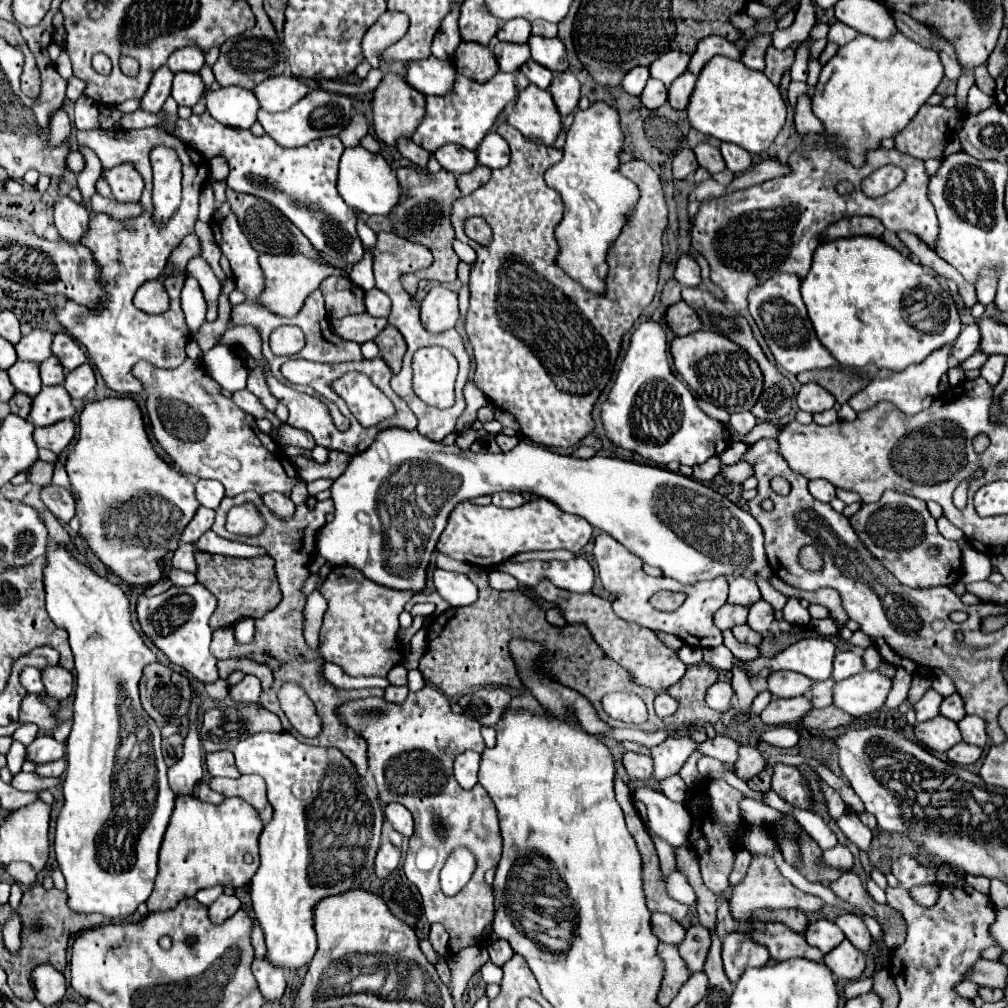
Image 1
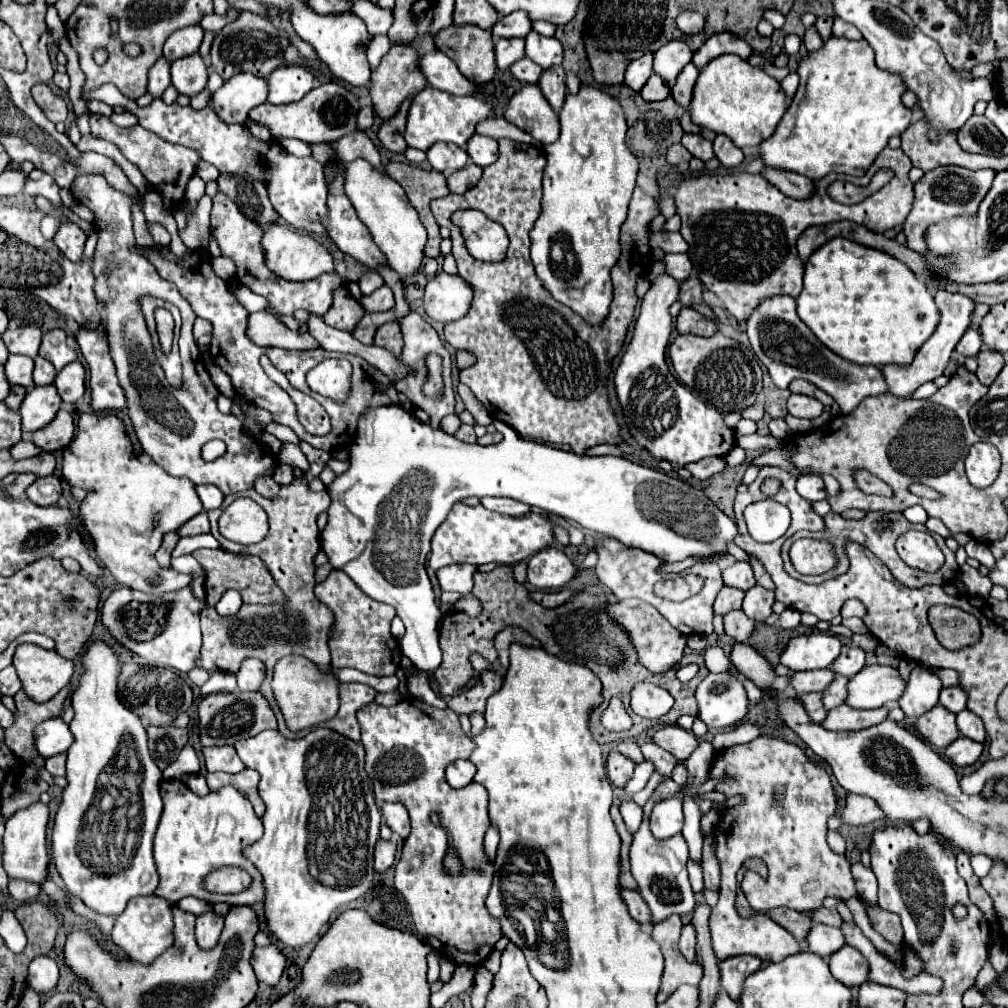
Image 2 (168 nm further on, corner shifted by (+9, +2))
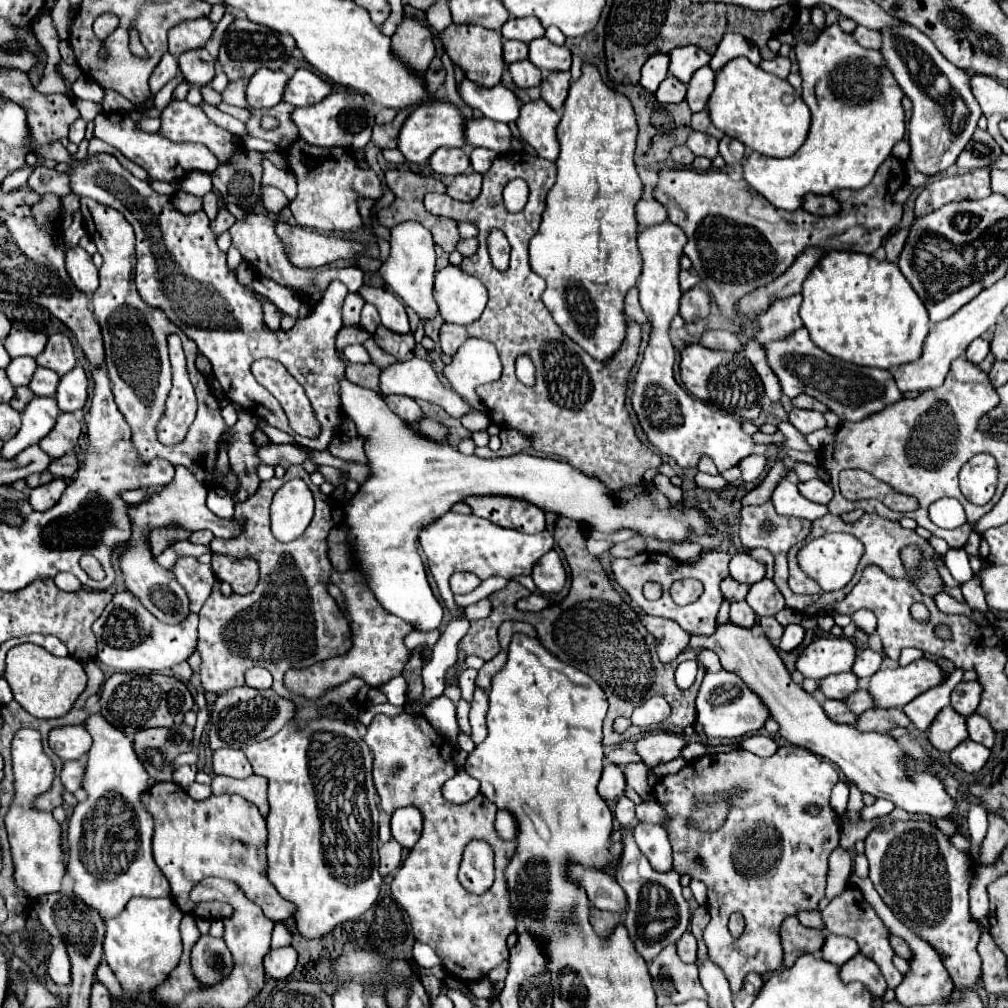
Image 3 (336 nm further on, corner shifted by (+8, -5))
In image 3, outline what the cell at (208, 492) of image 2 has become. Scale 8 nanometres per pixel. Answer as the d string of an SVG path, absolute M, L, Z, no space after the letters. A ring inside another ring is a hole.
M211 489L207 495L207 507L221 519L231 519L235 511L235 501L225 489Z

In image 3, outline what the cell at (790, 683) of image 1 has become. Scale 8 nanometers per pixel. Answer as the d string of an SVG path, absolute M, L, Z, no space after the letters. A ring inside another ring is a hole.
M837 673L821 681L821 691L831 699L847 699L859 689L859 677L855 673Z

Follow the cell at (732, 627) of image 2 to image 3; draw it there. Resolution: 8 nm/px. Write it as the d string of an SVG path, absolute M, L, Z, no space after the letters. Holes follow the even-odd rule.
M735 601L735 603L731 603L731 621L735 621L735 625L753 627L753 623L755 623L755 613L753 613L753 609L747 605L747 601Z

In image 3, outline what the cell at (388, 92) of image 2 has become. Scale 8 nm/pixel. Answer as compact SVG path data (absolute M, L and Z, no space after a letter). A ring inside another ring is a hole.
M403 17L393 33L393 51L415 71L425 73L435 57L433 33L415 17Z

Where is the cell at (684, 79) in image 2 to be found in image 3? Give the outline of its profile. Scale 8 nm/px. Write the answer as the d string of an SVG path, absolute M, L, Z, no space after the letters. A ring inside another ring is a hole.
M709 65L695 71L687 89L687 103L691 111L703 111L707 107L713 87L715 87L715 71Z

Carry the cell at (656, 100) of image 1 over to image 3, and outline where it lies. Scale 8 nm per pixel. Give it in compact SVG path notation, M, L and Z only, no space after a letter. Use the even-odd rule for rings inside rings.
M669 75L657 89L657 99L661 103L681 103L685 99L685 93L687 93L687 85L681 83L677 77Z

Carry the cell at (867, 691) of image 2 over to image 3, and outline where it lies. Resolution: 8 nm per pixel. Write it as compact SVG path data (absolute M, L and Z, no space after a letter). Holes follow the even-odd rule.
M923 657L907 667L879 669L869 681L869 693L875 697L877 707L903 707L917 695L941 685L945 677L935 661Z

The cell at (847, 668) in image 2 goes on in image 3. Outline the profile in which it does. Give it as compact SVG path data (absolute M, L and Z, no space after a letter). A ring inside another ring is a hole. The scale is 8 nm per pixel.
M863 649L857 659L855 659L855 665L853 665L853 673L859 677L859 679L867 679L871 677L873 673L877 673L883 665L883 655L875 649Z

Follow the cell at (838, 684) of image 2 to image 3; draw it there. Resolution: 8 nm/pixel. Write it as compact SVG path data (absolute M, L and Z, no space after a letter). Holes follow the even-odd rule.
M861 683L861 687L859 687L859 691L855 691L851 697L847 697L845 699L847 701L847 705L851 705L851 711L853 713L865 713L867 709L873 709L875 707L875 699L873 699L873 695L867 691L867 687Z

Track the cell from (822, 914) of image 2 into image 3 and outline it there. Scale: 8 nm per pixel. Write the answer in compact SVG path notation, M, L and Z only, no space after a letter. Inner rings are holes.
M799 911L795 917L797 917L799 923L805 925L805 927L823 929L823 921L819 921L819 911Z

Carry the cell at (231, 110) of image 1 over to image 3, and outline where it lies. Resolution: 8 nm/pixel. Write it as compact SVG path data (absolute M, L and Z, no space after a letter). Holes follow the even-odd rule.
M259 69L259 73L249 79L247 101L251 101L255 107L273 107L283 99L287 81L289 77L283 71Z

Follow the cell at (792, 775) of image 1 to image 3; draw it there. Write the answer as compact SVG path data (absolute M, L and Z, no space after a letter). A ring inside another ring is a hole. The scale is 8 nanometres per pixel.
M787 745L787 747L779 747L777 753L773 757L757 757L749 751L731 751L731 753L713 753L713 755L703 755L695 761L689 761L685 763L683 767L683 775L681 771L677 773L671 773L671 775L665 775L659 779L659 783L653 787L651 791L651 799L655 803L659 803L667 815L667 821L663 821L663 829L667 831L669 835L669 841L671 841L671 847L673 847L673 865L675 865L675 871L679 875L689 875L691 879L697 879L697 881L703 881L705 887L707 887L707 911L711 915L711 921L705 929L705 943L709 947L709 957L721 965L721 969L727 973L727 979L731 983L731 993L739 993L747 973L757 973L757 975L765 975L769 971L779 971L783 967L783 947L781 947L781 937L779 937L779 929L781 929L781 923L785 917L796 915L799 911L809 910L815 911L821 897L825 895L825 879L827 879L827 859L831 855L831 851L839 845L839 831L841 831L841 825L839 825L839 817L837 813L831 809L829 805L829 795L831 795L831 789L833 785L839 781L839 775L835 771L835 767L825 761L825 759L819 759L815 753L803 749L803 747L795 747L795 745ZM733 787L741 787L743 789L743 795L735 799L735 805L731 807L731 813L723 825L723 829L719 829L719 833L707 833L707 837L703 837L701 833L695 833L695 829L687 829L685 827L685 819L687 819L687 809L691 809L691 801L703 793L717 793L717 791L727 791L727 789L733 789ZM815 805L819 809L817 815L811 815L807 809ZM731 913L741 913L745 917L745 931L739 939L733 939L729 929L727 929L727 923L729 923L729 915Z

